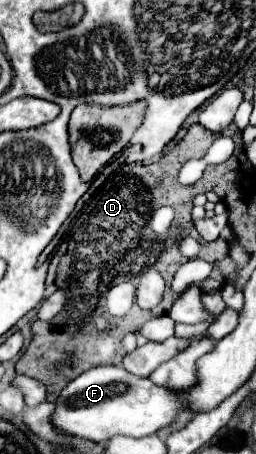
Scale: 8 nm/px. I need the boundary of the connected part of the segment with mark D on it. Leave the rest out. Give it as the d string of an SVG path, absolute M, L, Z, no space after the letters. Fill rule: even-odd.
M194 124L192 126L190 126L190 130L188 130L188 134L186 134L174 147L174 150L172 150L172 152L168 152L166 154L163 154L162 152L162 157L160 158L160 160L156 163L150 164L148 166L144 166L144 164L124 164L124 162L120 162L120 156L116 156L116 158L114 158L114 160L112 160L112 162L110 162L110 164L108 164L108 166L106 166L106 168L104 168L104 170L102 170L102 172L100 172L100 174L98 174L98 176L96 176L96 180L94 180L94 182L92 182L92 186L90 186L90 188L88 188L88 192L86 192L86 194L84 194L84 196L82 196L82 204L84 204L84 206L82 206L82 212L80 212L80 216L76 216L76 220L74 220L74 224L72 224L72 228L70 228L70 234L68 234L68 236L70 236L70 242L68 242L68 252L66 252L66 256L64 256L64 258L62 258L62 262L60 262L60 268L58 268L58 276L56 276L56 286L58 286L58 288L64 288L64 290L66 290L66 294L68 294L68 306L64 306L64 310L62 310L62 312L60 312L60 314L58 314L58 316L56 316L56 318L52 318L52 320L50 320L50 322L36 322L36 324L32 324L32 332L34 332L34 338L32 338L32 344L30 344L30 348L28 348L28 352L26 352L26 354L22 354L22 356L20 356L20 360L18 360L18 362L16 362L16 372L18 372L18 374L26 374L26 376L30 376L30 378L34 378L34 380L40 380L40 382L42 382L42 384L46 384L46 372L52 372L52 370L42 370L42 368L52 368L52 364L54 364L54 362L56 362L56 360L60 360L60 358L62 358L62 356L64 356L64 354L68 354L68 352L76 352L76 350L82 350L82 346L84 346L84 340L86 340L86 338L84 338L84 330L86 330L86 326L90 326L90 324L92 324L92 318L94 318L94 316L92 316L92 314L98 314L98 310L100 310L100 300L102 300L102 296L104 296L104 294L106 294L106 292L108 292L108 288L110 288L110 286L112 286L112 284L118 284L118 282L126 282L126 280L138 280L138 276L140 276L140 274L142 274L142 272L144 272L144 270L146 270L146 268L156 268L156 270L158 270L158 272L160 272L160 274L162 274L162 276L164 276L164 280L166 280L166 286L168 286L168 288L166 288L166 292L168 292L168 298L164 298L164 300L162 300L162 304L160 304L160 306L158 306L158 308L154 308L154 310L152 310L152 314L154 314L154 316L160 316L160 314L166 314L166 312L168 312L168 310L170 310L170 306L172 306L172 302L174 302L174 300L176 300L176 294L174 294L174 292L172 292L172 290L170 290L170 282L172 282L172 278L174 278L174 272L176 272L176 268L178 268L178 266L180 266L180 264L182 264L182 262L184 262L184 258L182 258L182 254L180 254L180 252L178 252L178 248L176 248L176 246L174 246L174 244L168 244L168 242L166 242L166 240L156 240L156 238L154 238L154 232L152 232L152 230L150 230L150 226L148 226L148 222L150 222L150 216L152 216L152 211L154 209L158 209L162 206L174 206L174 208L192 208L192 198L194 200L194 198L196 197L197 194L201 194L200 190L202 190L202 192L208 192L208 190L216 190L216 192L220 192L220 188L216 188L216 184L222 184L222 182L226 182L226 180L224 180L224 178L222 178L222 176L224 176L224 172L228 172L228 166L226 166L226 164L232 164L232 166L236 166L236 164L240 164L240 162L234 162L234 160L232 160L232 158L230 158L230 160L228 160L228 162L222 163L222 164L218 164L218 165L209 165L206 167L206 172L204 170L203 174L204 176L202 176L202 178L200 178L197 182L195 182L194 186L191 185L183 185L182 184L178 184L178 170L180 172L183 164L186 162L186 160L192 160L192 159L201 159L202 156L205 156L208 148L210 148L210 144L212 144L212 142L214 142L214 140L216 140L216 136L220 136L220 134L214 134L214 132L210 132L210 130L206 130L206 128L204 128L204 126L200 126L200 124ZM144 168L146 168L146 172L148 173L148 175L153 175L154 176L154 191L152 192L152 176L150 176L150 180L148 180L148 176L144 176ZM180 198L182 198L182 200L186 200L186 206L182 206L182 204L180 204ZM48 348L56 348L56 350L62 350L62 352L60 352L60 354L58 354L58 352L56 352L56 354L50 354L50 352L46 352L46 350L48 350Z

